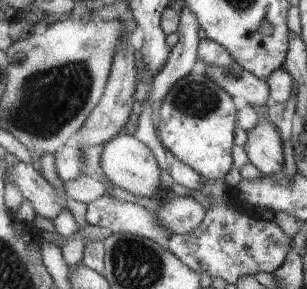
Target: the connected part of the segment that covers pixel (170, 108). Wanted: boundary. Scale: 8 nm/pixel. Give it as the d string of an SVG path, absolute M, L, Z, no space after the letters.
M188 74L180 78L168 90L168 94L160 102L154 117L157 136L168 153L181 160L192 170L196 170L200 176L215 181L224 179L226 174L232 170L230 152L233 152L232 138L234 138L234 134L232 132L234 132L234 124L236 124L236 108L228 93L221 85L216 84L215 80L210 80L209 76Z

